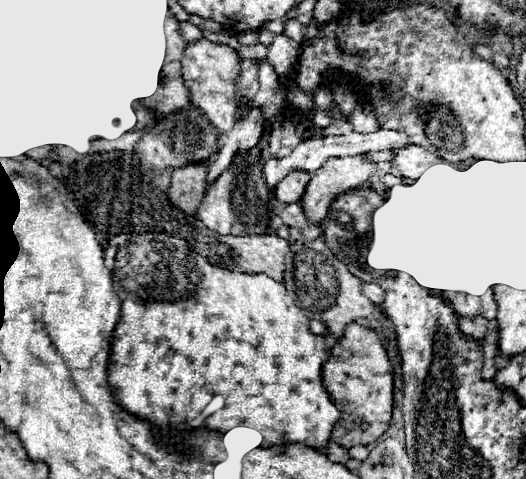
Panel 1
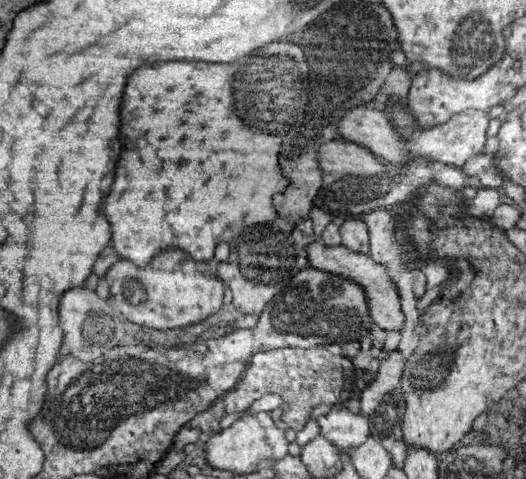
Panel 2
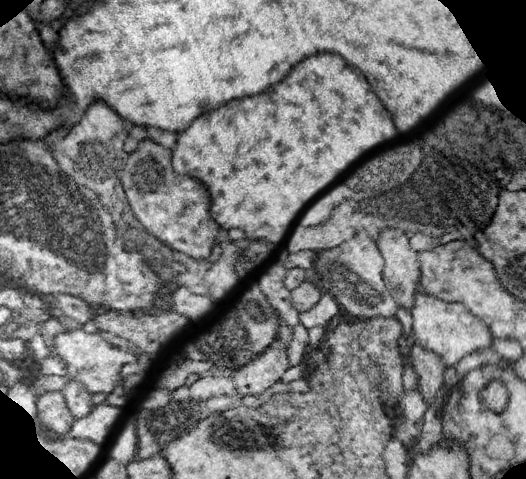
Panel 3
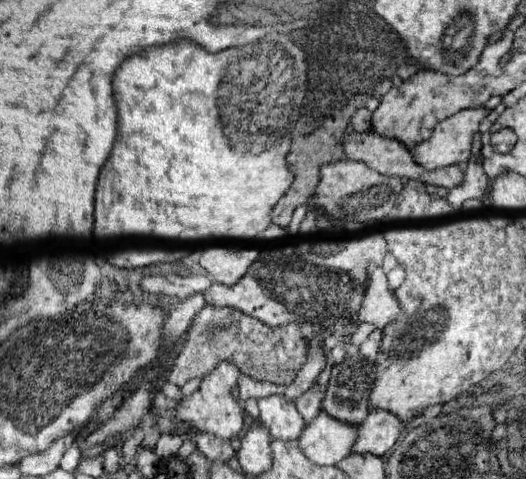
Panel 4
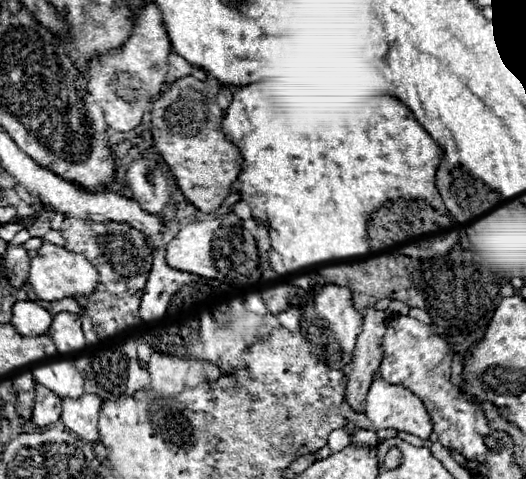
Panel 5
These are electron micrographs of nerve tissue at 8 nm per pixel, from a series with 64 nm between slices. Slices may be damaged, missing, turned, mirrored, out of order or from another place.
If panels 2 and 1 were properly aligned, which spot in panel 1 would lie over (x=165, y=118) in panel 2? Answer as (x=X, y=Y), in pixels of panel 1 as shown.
(x=176, y=368)

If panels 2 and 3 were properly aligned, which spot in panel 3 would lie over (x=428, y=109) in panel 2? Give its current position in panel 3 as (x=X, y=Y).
(x=444, y=277)

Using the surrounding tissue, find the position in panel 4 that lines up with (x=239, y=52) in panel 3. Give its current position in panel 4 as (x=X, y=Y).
(x=63, y=144)

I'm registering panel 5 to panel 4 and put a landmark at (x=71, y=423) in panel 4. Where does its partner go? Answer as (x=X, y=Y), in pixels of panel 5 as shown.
(x=9, y=134)

